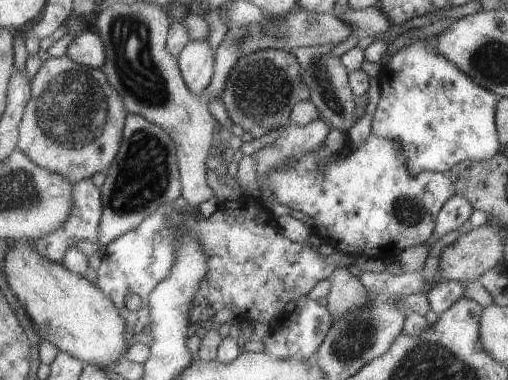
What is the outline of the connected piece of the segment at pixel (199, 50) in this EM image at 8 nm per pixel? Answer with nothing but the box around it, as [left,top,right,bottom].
[177,40,215,96]

